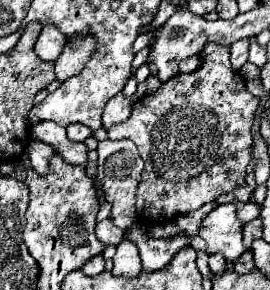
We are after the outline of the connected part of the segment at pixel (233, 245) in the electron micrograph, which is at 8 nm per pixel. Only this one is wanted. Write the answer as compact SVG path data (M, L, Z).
M220 204L202 220L200 236L208 244L208 254L222 254L226 260L236 262L248 248L242 242L244 224L236 216L236 206Z

